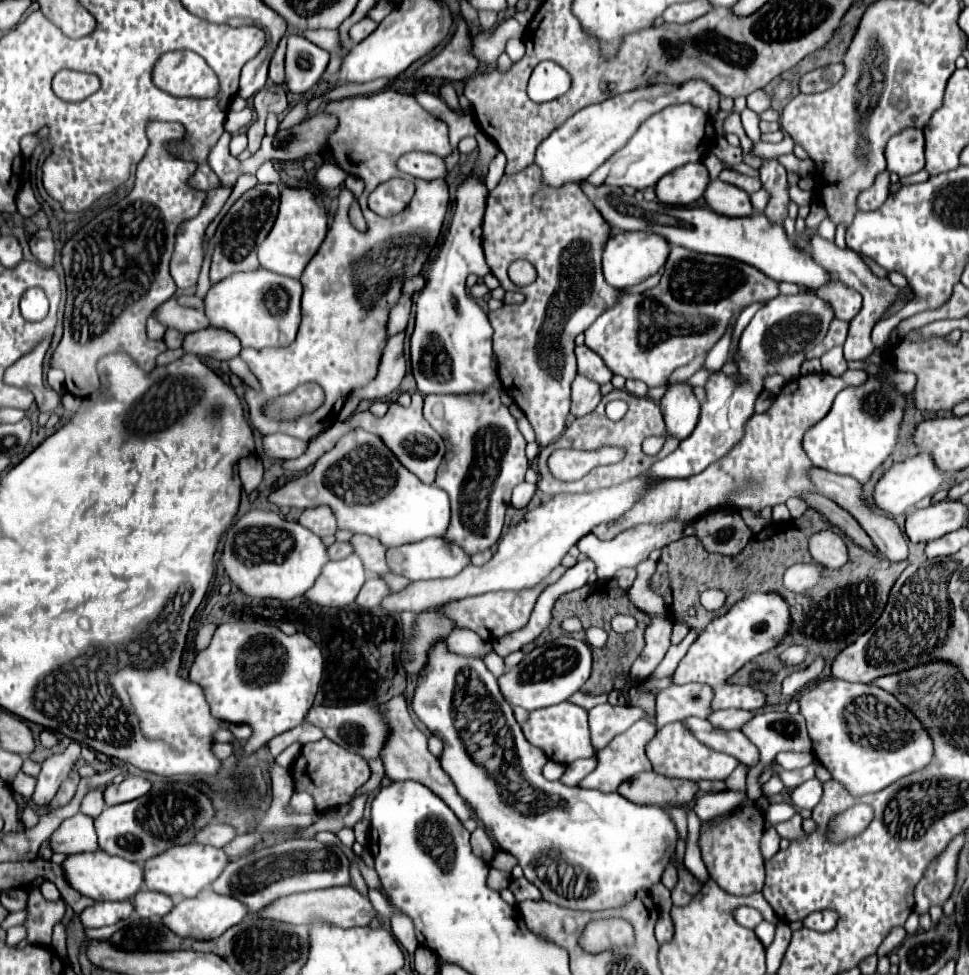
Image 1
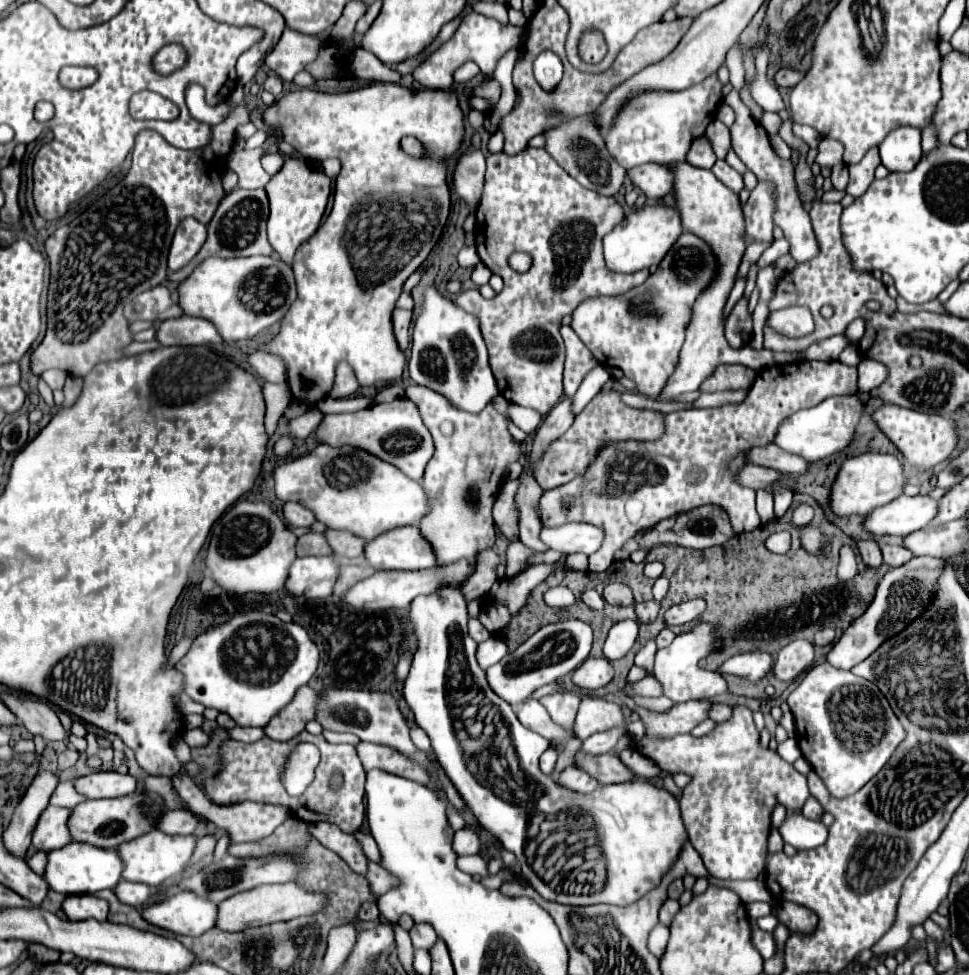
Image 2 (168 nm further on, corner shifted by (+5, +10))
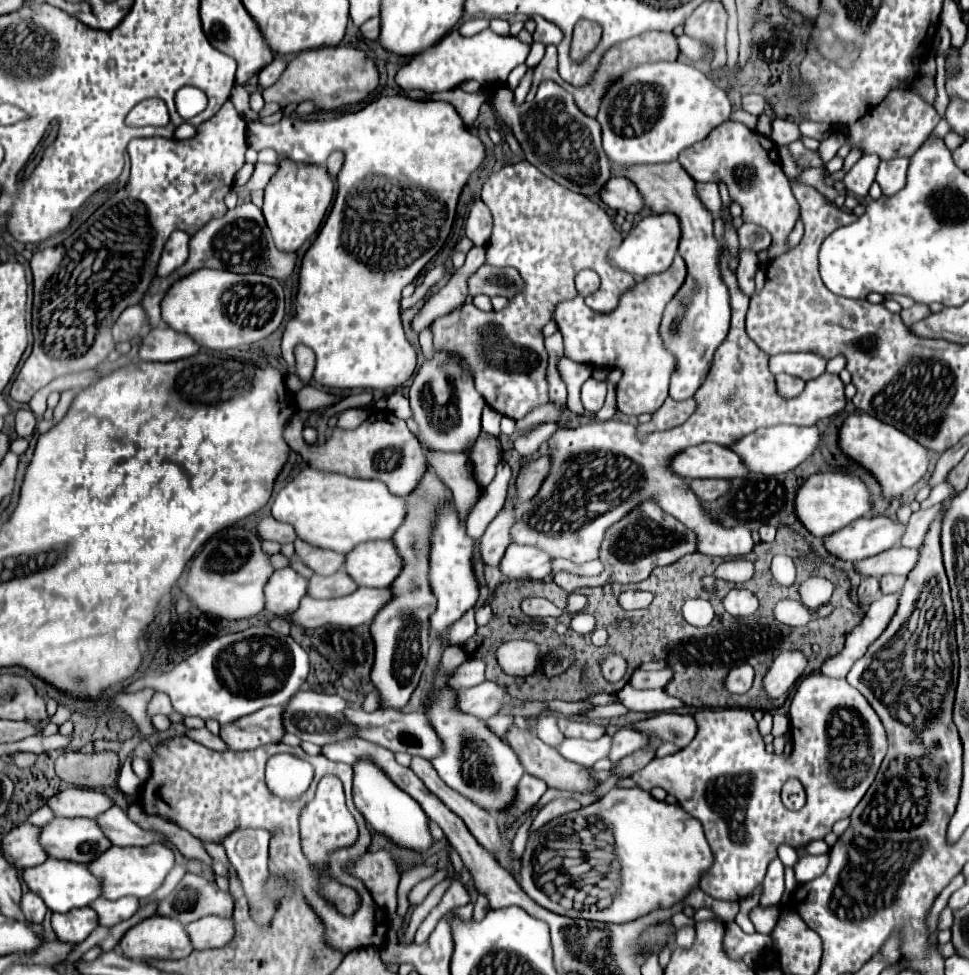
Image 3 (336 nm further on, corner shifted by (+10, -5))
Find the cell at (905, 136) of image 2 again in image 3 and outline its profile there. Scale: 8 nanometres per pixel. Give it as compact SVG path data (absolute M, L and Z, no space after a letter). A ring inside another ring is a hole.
M905 157L881 161L879 173L877 173L877 183L881 185L883 195L895 195L897 191L901 191L905 187L907 165L909 165L909 159L905 159Z

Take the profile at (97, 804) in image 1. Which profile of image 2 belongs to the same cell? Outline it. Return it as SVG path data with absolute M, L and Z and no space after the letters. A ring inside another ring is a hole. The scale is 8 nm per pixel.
M66 780L66 782L60 782L60 784L58 784L58 788L54 790L54 794L52 794L52 798L50 798L50 804L54 804L54 806L64 806L64 808L74 808L74 806L78 806L82 800L86 800L86 798L76 792L76 788L74 788L74 784L72 784L70 780Z

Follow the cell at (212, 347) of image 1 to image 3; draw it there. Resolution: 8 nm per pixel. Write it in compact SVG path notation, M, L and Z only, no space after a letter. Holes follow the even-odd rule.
M157 327L143 337L139 345L139 359L143 361L177 361L199 353L199 345L185 333L177 333L171 327Z

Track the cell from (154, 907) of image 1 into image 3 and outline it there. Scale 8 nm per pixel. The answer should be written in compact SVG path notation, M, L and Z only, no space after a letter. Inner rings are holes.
M123 897L117 901L109 901L109 899L95 899L93 903L89 903L91 909L97 911L99 917L99 925L103 927L113 927L129 917L133 917L139 909L139 899L137 897Z

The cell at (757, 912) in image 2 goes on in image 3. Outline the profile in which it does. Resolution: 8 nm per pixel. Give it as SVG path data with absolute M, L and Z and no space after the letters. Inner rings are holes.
M757 905L757 907L751 909L749 919L751 919L751 923L755 925L755 931L757 931L757 933L771 935L771 931L773 931L777 919L779 919L779 913L781 913L781 905L771 905L771 907Z

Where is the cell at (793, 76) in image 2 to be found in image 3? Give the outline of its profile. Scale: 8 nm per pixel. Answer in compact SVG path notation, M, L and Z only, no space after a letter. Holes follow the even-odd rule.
M745 95L741 99L741 109L751 115L761 115L765 109L765 99L761 95Z

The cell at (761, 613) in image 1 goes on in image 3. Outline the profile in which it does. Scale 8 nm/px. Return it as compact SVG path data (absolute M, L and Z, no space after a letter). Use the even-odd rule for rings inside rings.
M665 667L661 671L635 669L629 679L629 685L637 687L637 689L663 689L671 677L673 677L673 671L669 667Z

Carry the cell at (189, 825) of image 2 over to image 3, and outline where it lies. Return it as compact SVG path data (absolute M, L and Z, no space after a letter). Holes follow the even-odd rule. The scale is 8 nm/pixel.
M109 807L109 811L103 811L95 823L99 823L101 831L105 831L105 837L117 847L143 847L149 843L167 843L167 839L159 833L141 829L119 807Z

